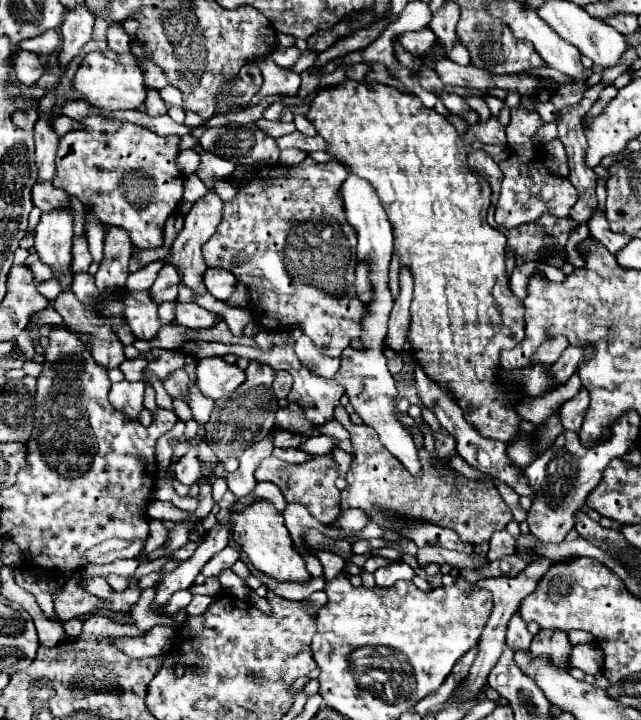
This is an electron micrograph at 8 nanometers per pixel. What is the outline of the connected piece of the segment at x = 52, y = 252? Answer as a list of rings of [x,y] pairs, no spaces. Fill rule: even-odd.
[[[54,210],[42,214],[40,224],[36,226],[36,254],[44,264],[52,268],[54,278],[60,282],[62,292],[72,286],[72,216],[64,210]]]

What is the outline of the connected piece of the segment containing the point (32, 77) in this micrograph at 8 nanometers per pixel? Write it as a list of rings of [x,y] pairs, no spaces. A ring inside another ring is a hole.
[[[18,52],[14,58],[14,76],[18,78],[18,82],[26,84],[26,86],[34,86],[40,76],[44,73],[44,66],[40,64],[38,56],[32,52]]]

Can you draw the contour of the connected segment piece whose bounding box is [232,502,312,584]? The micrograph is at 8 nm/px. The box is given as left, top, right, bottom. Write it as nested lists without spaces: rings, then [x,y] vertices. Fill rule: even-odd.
[[[256,502],[248,506],[242,514],[232,514],[232,530],[234,530],[232,536],[236,544],[248,554],[254,568],[260,570],[262,574],[274,578],[276,582],[306,584],[312,580],[310,572],[306,570],[304,558],[294,548],[294,542],[290,538],[290,532],[284,524],[282,514],[270,502]]]

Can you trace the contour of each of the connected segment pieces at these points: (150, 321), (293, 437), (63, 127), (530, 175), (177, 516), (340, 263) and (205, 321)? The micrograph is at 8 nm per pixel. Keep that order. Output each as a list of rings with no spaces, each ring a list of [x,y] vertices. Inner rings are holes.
[[[130,292],[130,296],[124,296],[126,304],[126,322],[132,328],[134,336],[138,340],[150,340],[156,336],[156,332],[162,328],[158,320],[158,304],[152,302],[148,292]]]
[[[276,430],[272,432],[274,436],[274,446],[276,448],[300,448],[302,442],[306,442],[306,436],[302,434],[294,434],[294,432],[288,432],[288,430]]]
[[[58,114],[58,116],[54,116],[54,124],[50,124],[50,126],[54,128],[54,132],[58,132],[58,136],[64,136],[66,132],[70,132],[70,130],[76,130],[80,124],[78,124],[76,120],[68,118],[68,116],[62,116],[62,114]]]
[[[524,106],[512,110],[512,120],[506,128],[510,156],[504,162],[500,162],[500,170],[504,172],[504,180],[502,180],[500,200],[496,204],[496,222],[504,228],[516,228],[520,224],[534,222],[544,212],[566,218],[570,208],[578,200],[576,188],[570,184],[568,178],[558,178],[558,176],[548,174],[544,164],[540,160],[535,160],[542,159],[542,155],[538,154],[539,151],[532,142],[532,136],[543,124],[544,122],[537,111],[530,112]]]
[[[152,500],[148,504],[148,516],[156,518],[156,520],[172,520],[172,522],[180,522],[182,518],[188,516],[188,512],[182,512],[178,508],[174,508],[168,502],[160,502],[160,500]]]
[[[310,156],[296,166],[274,166],[276,168],[258,168],[250,176],[250,184],[244,184],[234,200],[224,202],[222,224],[218,224],[214,236],[202,246],[204,262],[208,268],[230,270],[238,282],[248,286],[248,310],[254,322],[262,324],[268,330],[276,330],[276,326],[300,328],[306,336],[310,336],[310,340],[314,340],[314,344],[318,344],[318,350],[324,356],[338,358],[348,346],[350,338],[360,336],[360,320],[366,314],[364,304],[358,300],[354,288],[354,268],[358,264],[354,228],[346,224],[342,200],[338,200],[342,180],[346,180],[348,172],[340,162],[318,164]],[[284,258],[294,258],[288,270],[285,268]],[[289,274],[342,274],[342,284],[336,282],[330,292],[324,292],[310,284],[294,282]]]
[[[176,302],[176,316],[174,316],[174,320],[180,326],[186,326],[186,328],[208,328],[216,320],[216,314],[204,310],[198,304]]]

